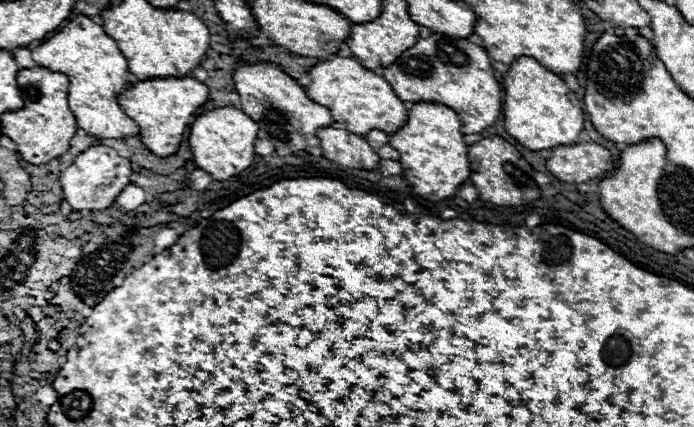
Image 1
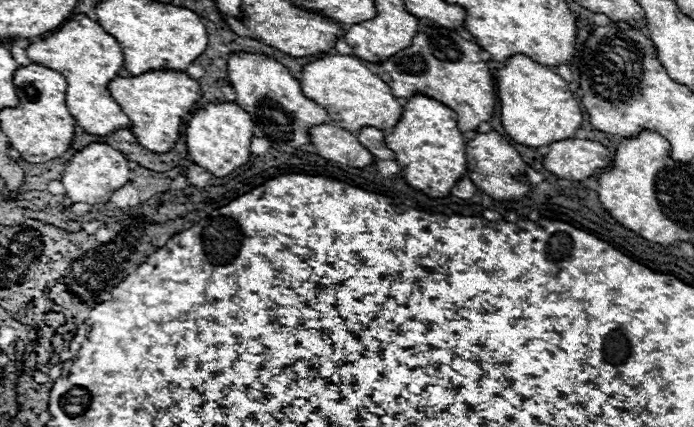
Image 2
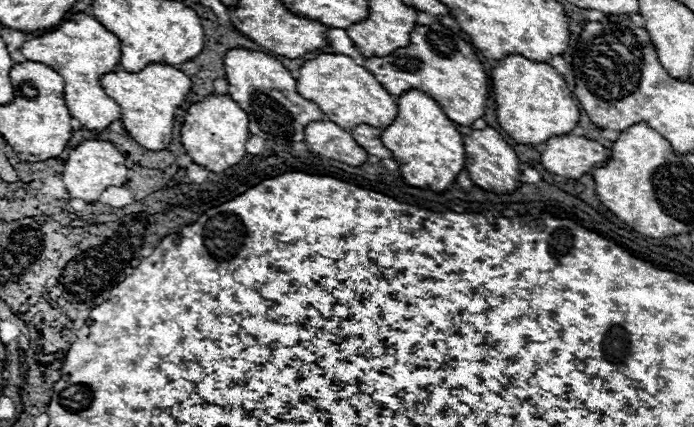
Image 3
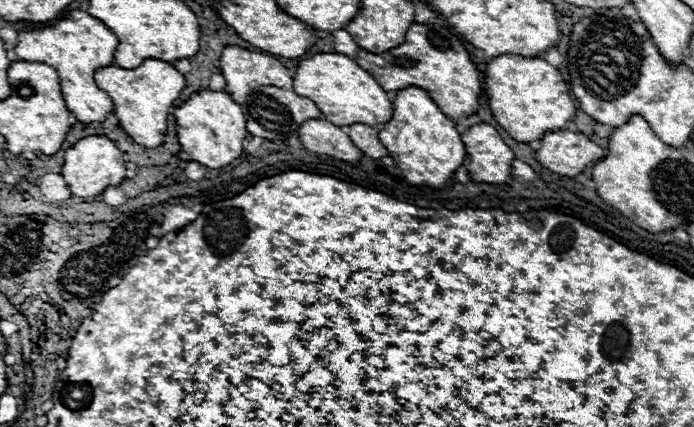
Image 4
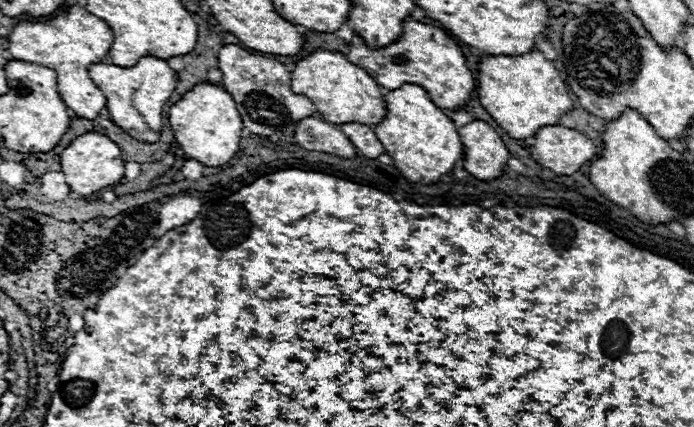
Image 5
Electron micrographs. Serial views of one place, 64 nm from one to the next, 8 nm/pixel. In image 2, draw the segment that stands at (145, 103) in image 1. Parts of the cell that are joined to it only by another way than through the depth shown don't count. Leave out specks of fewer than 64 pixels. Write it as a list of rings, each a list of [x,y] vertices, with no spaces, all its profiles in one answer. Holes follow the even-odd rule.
[[[146,72],[132,78],[116,78],[110,82],[110,94],[132,120],[132,134],[138,144],[152,152],[170,152],[180,138],[186,116],[202,98],[202,88],[184,72]]]

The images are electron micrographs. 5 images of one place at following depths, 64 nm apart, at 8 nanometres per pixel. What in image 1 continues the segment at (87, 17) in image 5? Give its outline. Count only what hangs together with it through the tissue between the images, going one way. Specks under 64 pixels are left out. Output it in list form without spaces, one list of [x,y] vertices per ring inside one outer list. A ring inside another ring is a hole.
[[[76,16],[60,32],[34,48],[32,58],[38,62],[38,66],[52,72],[62,72],[70,78],[68,104],[72,108],[72,114],[76,116],[78,128],[90,132],[90,136],[96,136],[98,140],[122,140],[124,136],[138,136],[138,124],[128,118],[118,104],[118,96],[130,84],[128,64],[118,44],[102,30],[102,26],[86,16]]]

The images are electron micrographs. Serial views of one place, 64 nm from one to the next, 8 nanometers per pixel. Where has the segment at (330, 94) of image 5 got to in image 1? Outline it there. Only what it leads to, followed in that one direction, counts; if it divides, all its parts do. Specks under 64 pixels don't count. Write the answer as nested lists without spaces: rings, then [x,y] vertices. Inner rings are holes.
[[[334,56],[326,62],[312,66],[308,76],[312,84],[306,86],[306,94],[316,104],[324,104],[326,108],[330,108],[338,128],[344,128],[358,136],[364,136],[366,132],[370,132],[370,128],[382,128],[382,132],[394,134],[408,120],[408,108],[394,94],[392,86],[382,76],[366,70],[354,58]]]

